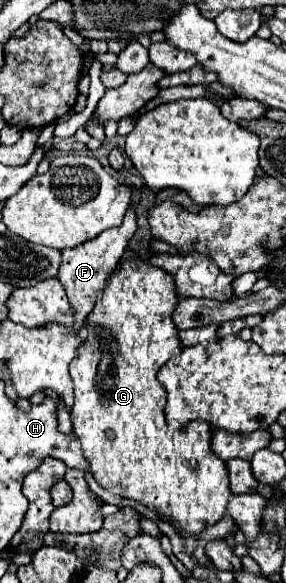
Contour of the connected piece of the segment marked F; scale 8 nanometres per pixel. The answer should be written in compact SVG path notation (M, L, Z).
M131 207L127 211L127 219L123 221L123 225L111 229L111 231L103 231L99 237L85 241L73 249L63 249L63 267L59 269L59 281L63 283L63 289L67 291L67 297L71 299L71 307L73 307L73 317L75 317L75 331L81 331L85 317L89 315L91 307L97 301L99 291L105 287L107 283L107 275L109 271L113 273L113 269L117 267L117 263L121 261L121 255L129 243L129 239L133 237L137 229L137 217L135 217L135 209Z

